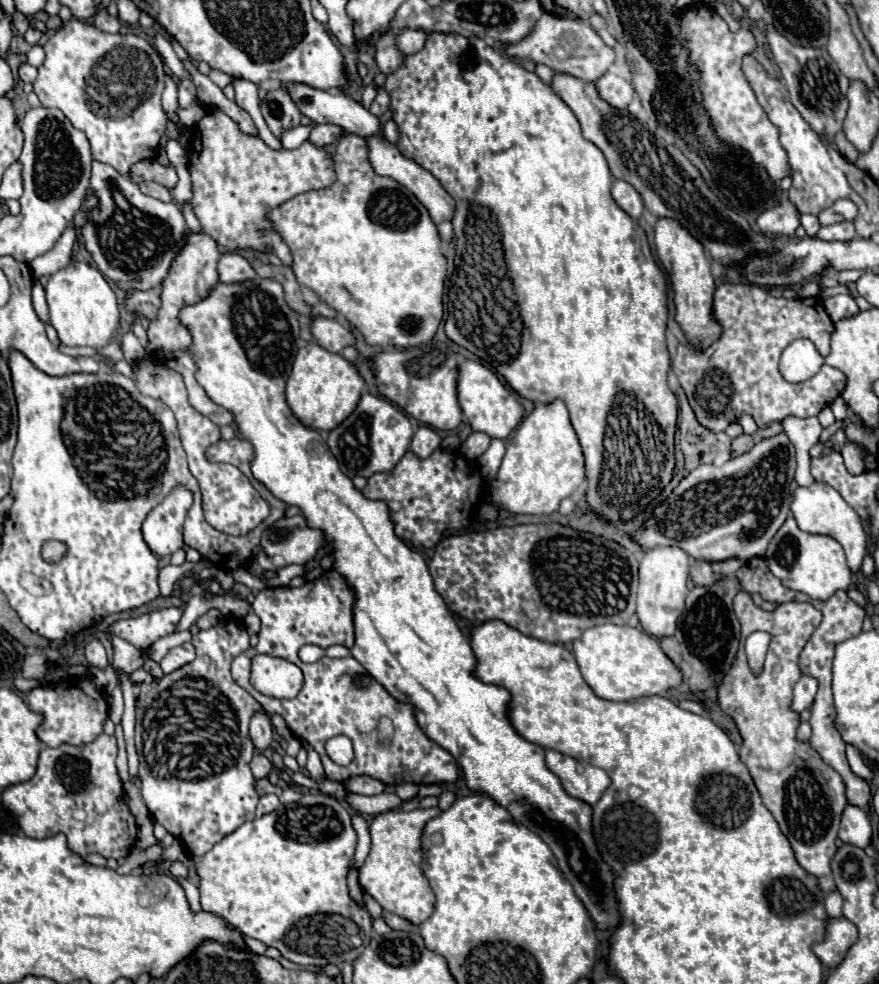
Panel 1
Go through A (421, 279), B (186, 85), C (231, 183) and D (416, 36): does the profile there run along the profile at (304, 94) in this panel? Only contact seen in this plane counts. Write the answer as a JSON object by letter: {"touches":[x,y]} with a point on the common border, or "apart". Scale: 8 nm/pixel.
{"A":{"touches":[355,134]},"B":"apart","C":"apart","D":"apart"}

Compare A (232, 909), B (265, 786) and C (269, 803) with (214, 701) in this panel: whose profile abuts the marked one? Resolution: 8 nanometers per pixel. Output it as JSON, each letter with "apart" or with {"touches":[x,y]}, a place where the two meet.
{"A":{"touches":[224,836]},"B":{"touches":[255,789]},"C":{"touches":[256,806]}}

